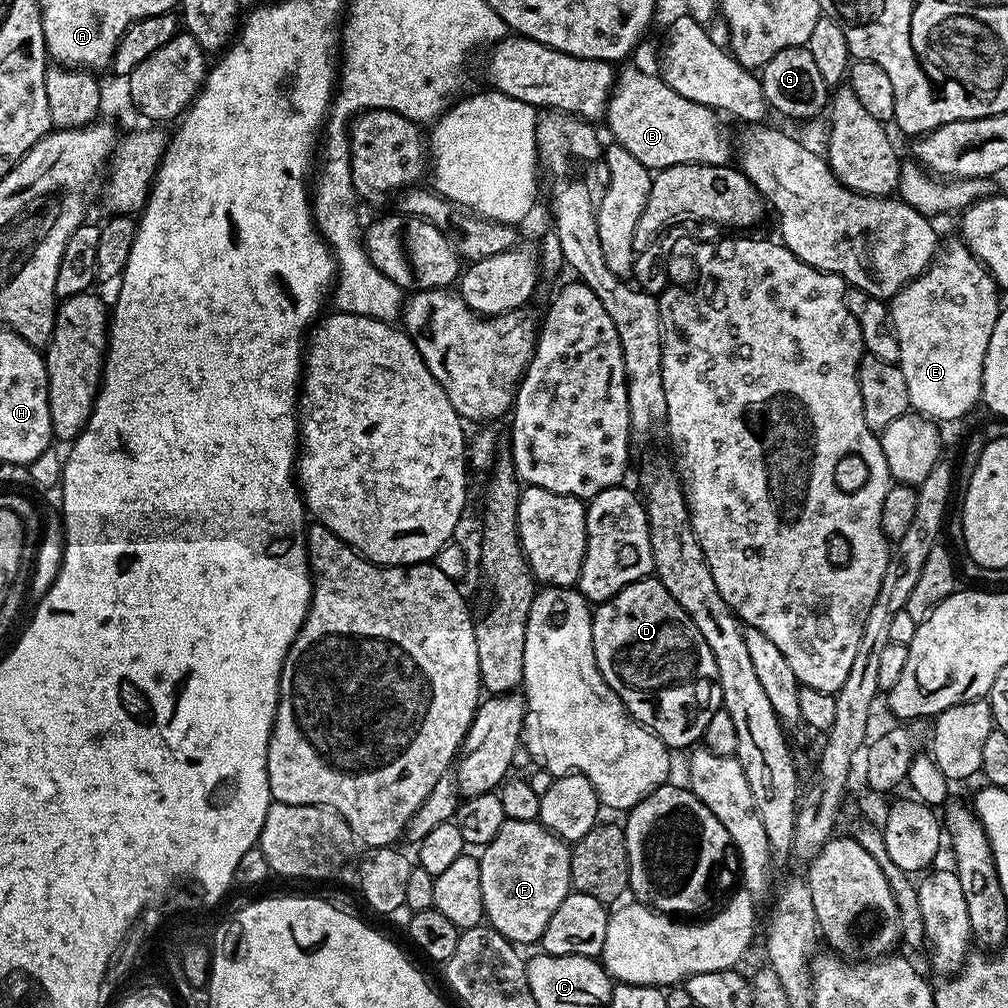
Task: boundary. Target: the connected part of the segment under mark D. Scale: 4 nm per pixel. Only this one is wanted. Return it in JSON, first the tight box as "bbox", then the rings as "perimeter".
{"bbox":[592,580,722,750],"perimeter":[[[639,580],[614,594],[614,598],[595,605],[592,634],[594,658],[602,678],[643,728],[650,729],[669,750],[691,749],[697,742],[703,741],[710,718],[722,711],[718,666],[714,666],[714,654],[710,654],[706,638],[702,638],[698,626],[690,622],[690,614],[686,614],[686,610],[682,610],[682,606],[670,598],[670,590],[666,590],[660,580]]]}

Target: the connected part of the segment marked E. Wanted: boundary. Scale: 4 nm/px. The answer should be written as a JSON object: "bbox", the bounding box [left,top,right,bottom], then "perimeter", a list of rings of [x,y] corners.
{"bbox":[890,239,1002,422],"perimeter":[[[959,239],[952,240],[948,245],[941,247],[937,251],[936,259],[918,278],[914,278],[903,288],[897,296],[890,301],[890,315],[892,318],[892,329],[896,332],[898,346],[900,347],[900,359],[898,361],[902,370],[902,378],[906,378],[906,390],[910,390],[910,405],[919,415],[927,416],[930,420],[943,422],[943,420],[960,420],[975,404],[981,403],[982,397],[982,366],[986,358],[986,346],[990,346],[990,334],[994,334],[994,322],[998,322],[1002,305],[1000,305],[1002,293],[996,286],[996,280],[989,274],[987,268],[980,263],[971,250],[967,248]]]}

